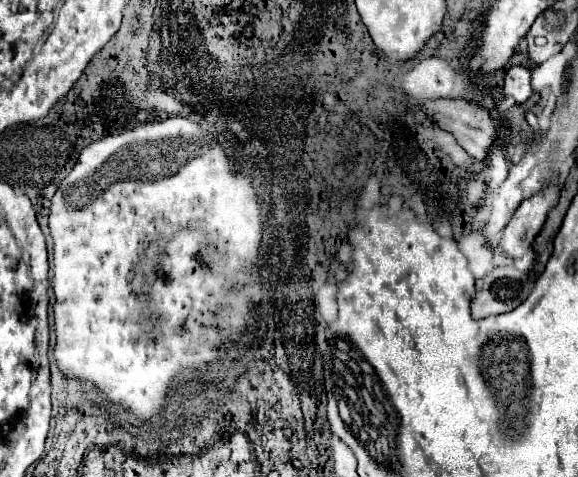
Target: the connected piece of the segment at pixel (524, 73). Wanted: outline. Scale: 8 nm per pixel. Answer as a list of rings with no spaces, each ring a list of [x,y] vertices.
[[[511,66],[505,76],[503,94],[513,96],[517,104],[525,102],[531,96],[531,70],[525,66]]]

